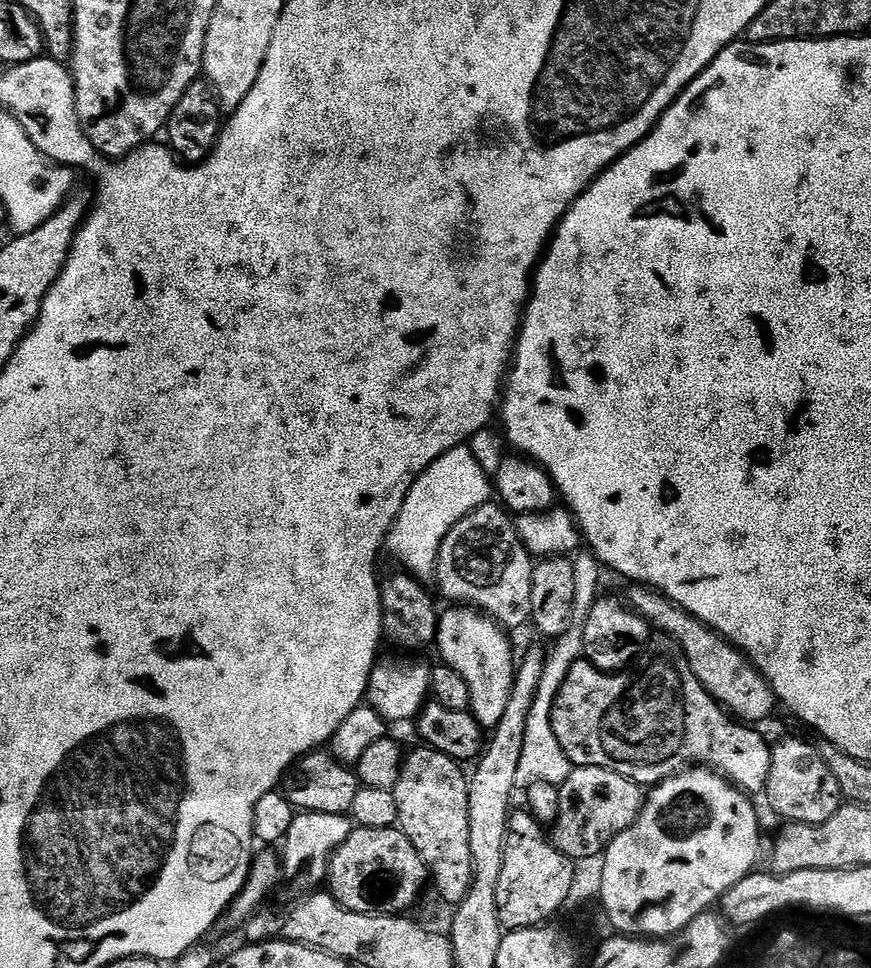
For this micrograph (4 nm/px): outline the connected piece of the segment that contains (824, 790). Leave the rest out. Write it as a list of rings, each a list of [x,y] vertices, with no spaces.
[[[784,740],[773,747],[767,796],[769,806],[781,816],[781,821],[794,824],[826,822],[834,818],[842,803],[838,778],[830,772],[819,747],[808,740]]]

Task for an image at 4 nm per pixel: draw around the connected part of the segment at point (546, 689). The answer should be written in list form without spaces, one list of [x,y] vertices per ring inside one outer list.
[[[584,550],[572,560],[574,566],[574,614],[570,618],[570,626],[566,626],[563,634],[555,637],[552,653],[547,653],[544,662],[542,682],[538,682],[538,694],[534,698],[534,706],[530,706],[530,718],[526,718],[526,742],[522,745],[522,762],[518,762],[517,785],[527,786],[534,782],[550,782],[564,784],[574,767],[566,758],[562,746],[558,746],[558,734],[554,734],[552,707],[558,698],[558,690],[577,660],[584,654],[584,639],[586,638],[586,618],[600,592],[600,572],[602,565],[591,551]]]

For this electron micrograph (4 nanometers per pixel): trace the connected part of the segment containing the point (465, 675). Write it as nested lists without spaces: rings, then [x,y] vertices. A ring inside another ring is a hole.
[[[452,606],[448,613],[443,613],[443,623],[439,625],[435,647],[440,648],[439,659],[443,663],[448,664],[454,670],[458,670],[458,674],[462,674],[462,679],[466,681],[466,686],[470,686],[470,711],[474,719],[480,723],[480,727],[485,730],[491,730],[498,726],[498,722],[502,722],[502,714],[506,714],[506,706],[510,703],[510,694],[514,686],[514,678],[516,677],[516,664],[514,656],[512,660],[512,644],[508,641],[509,633],[501,628],[495,620],[489,616],[481,614],[479,611],[473,610],[468,606]],[[456,636],[464,643],[464,652],[456,652]]]

